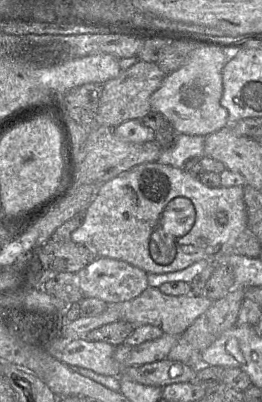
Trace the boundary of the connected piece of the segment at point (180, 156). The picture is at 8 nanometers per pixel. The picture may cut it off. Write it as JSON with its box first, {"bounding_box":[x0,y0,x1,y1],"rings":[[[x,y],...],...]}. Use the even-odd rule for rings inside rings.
{"bounding_box":[157,134,205,168],"rings":[[[178,134],[174,145],[163,150],[157,160],[158,163],[182,168],[183,164],[191,158],[204,155],[205,136]]]}

